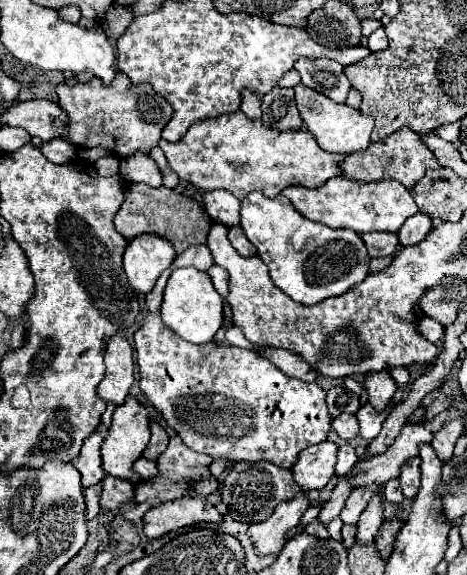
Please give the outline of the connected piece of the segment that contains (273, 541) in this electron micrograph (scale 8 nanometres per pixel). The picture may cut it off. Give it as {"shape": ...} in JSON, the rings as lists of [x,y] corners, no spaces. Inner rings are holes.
{"shape":[[[300,493],[294,499],[284,501],[282,505],[276,505],[274,513],[266,521],[250,525],[250,537],[258,547],[258,553],[260,555],[280,553],[286,541],[284,539],[286,531],[300,523],[300,517],[308,507],[310,507],[310,499],[306,497],[306,493]]]}

